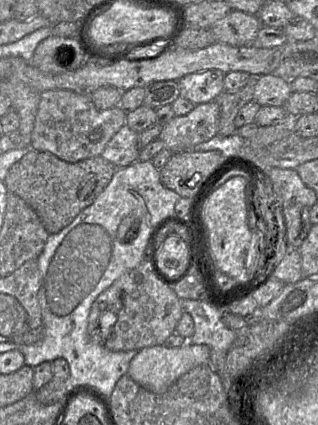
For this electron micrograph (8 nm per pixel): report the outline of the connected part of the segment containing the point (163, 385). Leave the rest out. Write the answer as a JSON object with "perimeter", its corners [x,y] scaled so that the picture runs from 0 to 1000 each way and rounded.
{"perimeter":[[[594,802],[557,819],[525,819],[513,812],[459,816],[437,824],[412,847],[399,880],[453,915],[487,927],[513,927],[601,868],[635,856],[657,856],[657,840],[660,819],[651,812],[616,812]]]}

